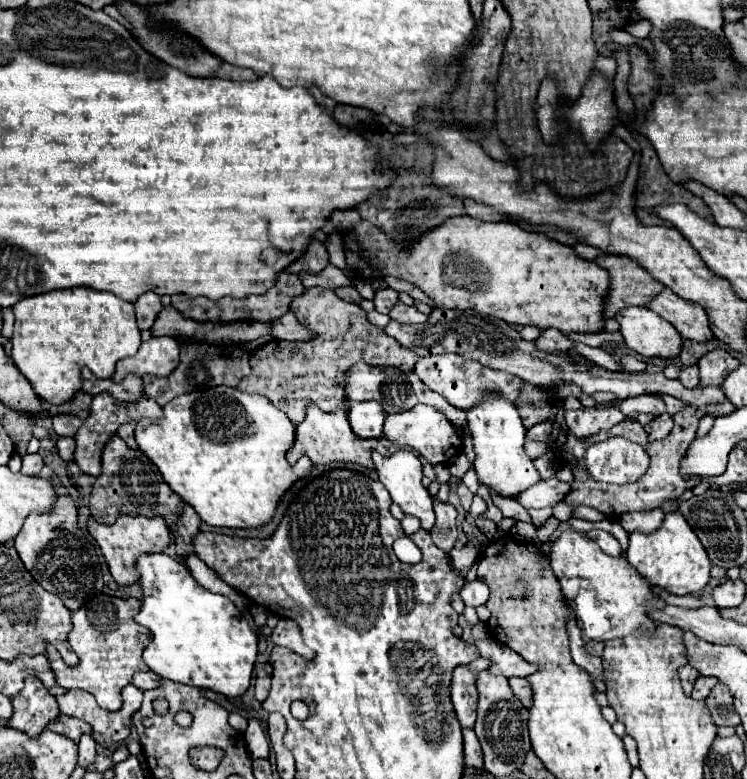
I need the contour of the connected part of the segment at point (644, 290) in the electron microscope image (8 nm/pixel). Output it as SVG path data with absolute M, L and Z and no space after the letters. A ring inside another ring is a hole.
M600 256L596 262L610 272L610 292L606 298L606 318L618 314L618 310L628 306L648 308L648 302L666 288L634 260L626 256Z

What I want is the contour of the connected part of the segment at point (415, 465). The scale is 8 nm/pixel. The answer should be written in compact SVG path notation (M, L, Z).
M396 450L390 458L382 458L378 452L372 454L374 464L376 464L376 472L378 472L378 480L386 486L386 490L390 492L390 498L394 504L400 506L400 510L404 514L416 516L420 520L420 526L430 532L430 528L434 526L434 510L432 510L432 496L428 494L428 490L422 486L422 464L418 460L418 456L412 450Z

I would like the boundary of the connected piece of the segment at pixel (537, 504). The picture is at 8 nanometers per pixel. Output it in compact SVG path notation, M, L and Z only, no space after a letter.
M550 478L550 480L542 480L542 482L534 484L526 492L522 492L516 500L528 510L530 508L546 508L546 506L554 508L558 502L564 502L564 496L568 496L568 494L570 494L568 482Z

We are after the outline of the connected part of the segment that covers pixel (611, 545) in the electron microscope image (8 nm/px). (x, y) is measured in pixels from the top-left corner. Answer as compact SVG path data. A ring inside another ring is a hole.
M592 530L588 536L602 548L602 552L606 552L610 556L620 556L622 554L622 548L612 534L608 534L604 530Z

